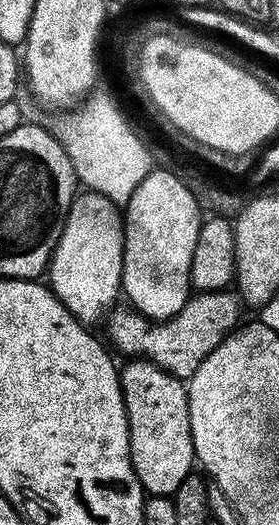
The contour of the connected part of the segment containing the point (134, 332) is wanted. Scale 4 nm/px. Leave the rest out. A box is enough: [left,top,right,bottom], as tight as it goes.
[107,292,236,380]

